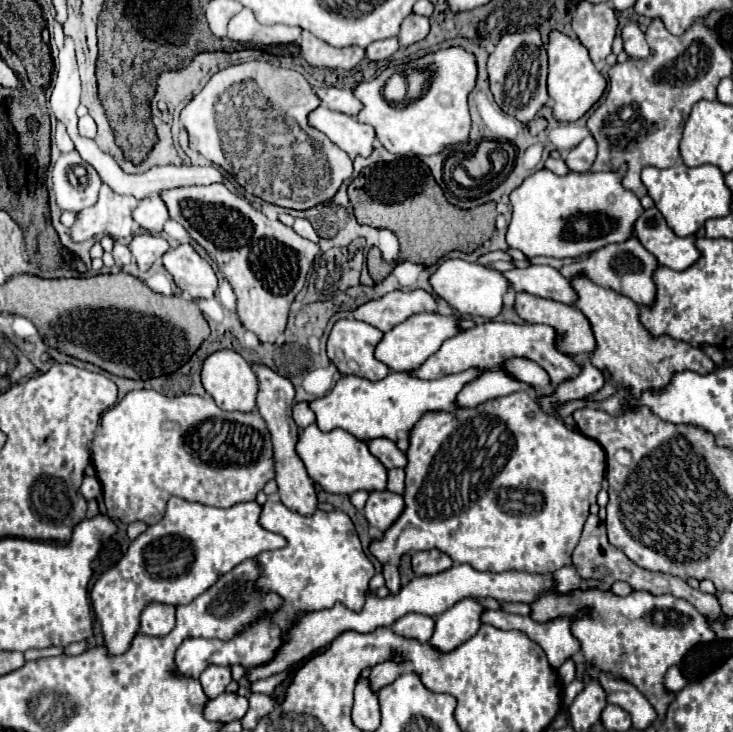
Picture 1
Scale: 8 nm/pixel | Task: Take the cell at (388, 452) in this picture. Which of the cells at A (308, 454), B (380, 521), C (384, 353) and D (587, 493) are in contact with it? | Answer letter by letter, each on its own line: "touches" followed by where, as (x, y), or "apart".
A: touches (374, 455)
B: apart
C: apart
D: touches (404, 459)

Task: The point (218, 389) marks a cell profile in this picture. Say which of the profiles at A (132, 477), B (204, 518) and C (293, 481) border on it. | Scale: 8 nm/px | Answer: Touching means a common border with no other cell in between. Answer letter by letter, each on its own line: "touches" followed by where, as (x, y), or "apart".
A: touches (226, 409)
B: apart
C: touches (257, 383)

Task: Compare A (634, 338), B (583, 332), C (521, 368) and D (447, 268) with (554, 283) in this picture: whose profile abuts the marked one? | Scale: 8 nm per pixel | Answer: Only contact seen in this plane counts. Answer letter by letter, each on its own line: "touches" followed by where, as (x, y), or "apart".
A: touches (573, 291)
B: touches (544, 297)
C: apart
D: touches (506, 279)

